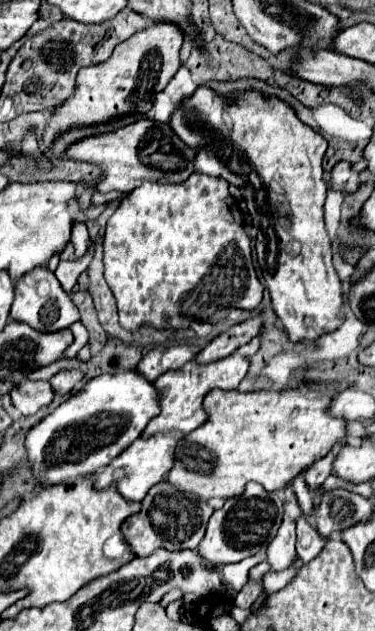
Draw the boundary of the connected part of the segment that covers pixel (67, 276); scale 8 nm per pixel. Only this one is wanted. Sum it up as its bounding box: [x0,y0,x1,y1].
[54,241,96,293]

